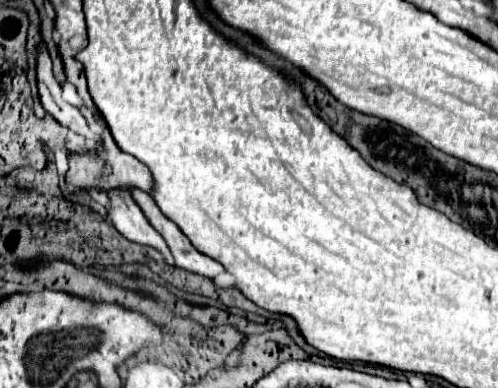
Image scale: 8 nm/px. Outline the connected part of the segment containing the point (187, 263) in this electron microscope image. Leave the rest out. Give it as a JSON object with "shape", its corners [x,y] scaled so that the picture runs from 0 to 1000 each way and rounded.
{"shape":[[[265,500],[265,510],[285,536],[293,562],[309,582],[309,593],[321,598],[321,608],[337,629],[357,691],[398,706],[406,716],[422,716],[422,722],[434,722],[434,711],[450,701],[450,691],[438,675],[430,675],[426,665],[414,665],[406,649],[390,644],[382,619],[357,588],[345,582],[345,572],[317,541],[317,531],[305,510],[293,510],[293,500]]]}

